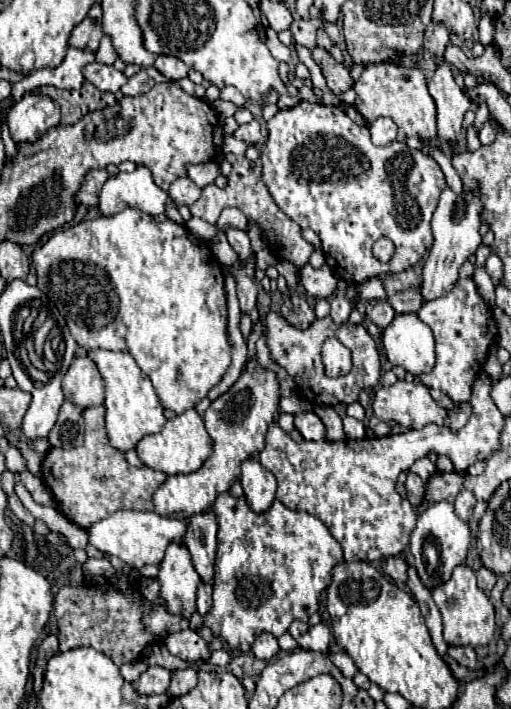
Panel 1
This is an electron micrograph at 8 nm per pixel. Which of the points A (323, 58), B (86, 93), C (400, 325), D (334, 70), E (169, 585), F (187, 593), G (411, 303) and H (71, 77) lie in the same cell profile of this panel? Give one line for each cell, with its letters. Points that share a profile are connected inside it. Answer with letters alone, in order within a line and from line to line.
A D
B
C
E F
G
H

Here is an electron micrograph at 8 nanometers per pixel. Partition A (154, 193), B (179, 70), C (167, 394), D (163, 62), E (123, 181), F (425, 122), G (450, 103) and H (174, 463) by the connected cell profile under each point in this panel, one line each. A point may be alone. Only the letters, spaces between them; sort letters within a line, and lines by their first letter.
A E
B D
C
F
G
H

